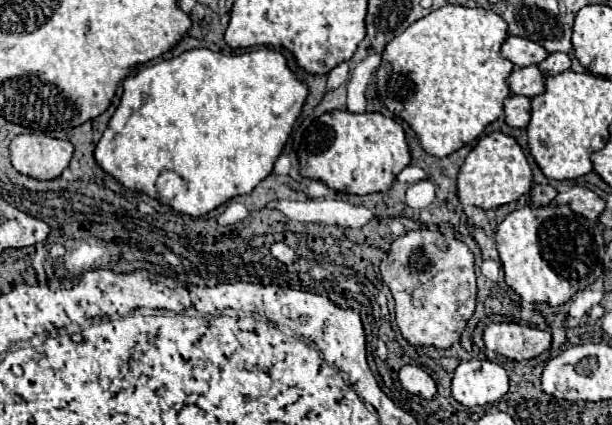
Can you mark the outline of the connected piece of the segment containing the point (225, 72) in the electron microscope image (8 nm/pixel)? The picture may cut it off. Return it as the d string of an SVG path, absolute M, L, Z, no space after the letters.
M261 47L241 55L221 55L211 49L185 51L123 81L121 103L95 147L95 159L127 189L143 191L179 213L205 217L231 197L251 193L271 175L307 95L309 87L275 49Z

